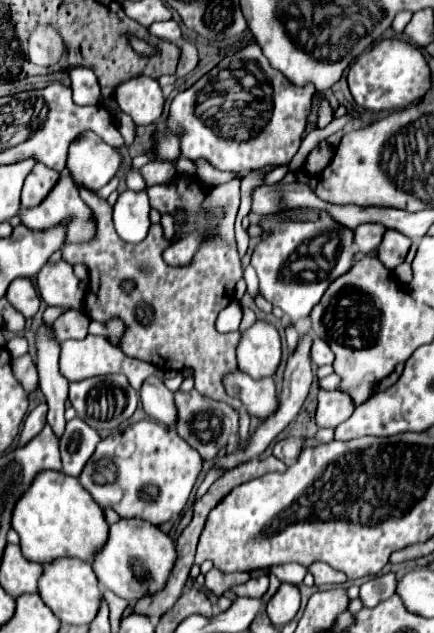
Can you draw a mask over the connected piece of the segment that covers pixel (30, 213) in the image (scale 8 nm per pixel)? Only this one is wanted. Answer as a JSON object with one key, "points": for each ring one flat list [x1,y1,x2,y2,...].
{"points":[[62,173,56,187,50,191,50,195,38,207,22,209,20,217,22,217,22,223,26,227,32,227,34,231,44,231,44,227,56,227,56,223,64,223,64,219,68,219,68,235,64,239,64,243,68,243,68,245,70,243,86,243,86,241,92,241,96,237,94,211,80,199,78,185,74,183,74,179,68,173]]}

